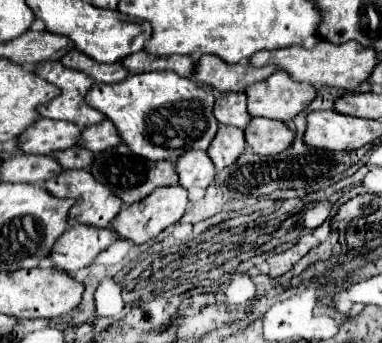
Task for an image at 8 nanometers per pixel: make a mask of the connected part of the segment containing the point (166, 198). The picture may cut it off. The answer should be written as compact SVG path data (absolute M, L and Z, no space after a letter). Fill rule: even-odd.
M166 186L166 188L158 188L154 190L150 196L146 196L144 200L140 200L138 204L130 204L130 206L122 206L120 214L114 218L112 228L122 236L128 238L136 244L148 242L154 238L154 234L160 234L164 228L180 222L180 218L186 212L188 206L188 190L182 186Z

